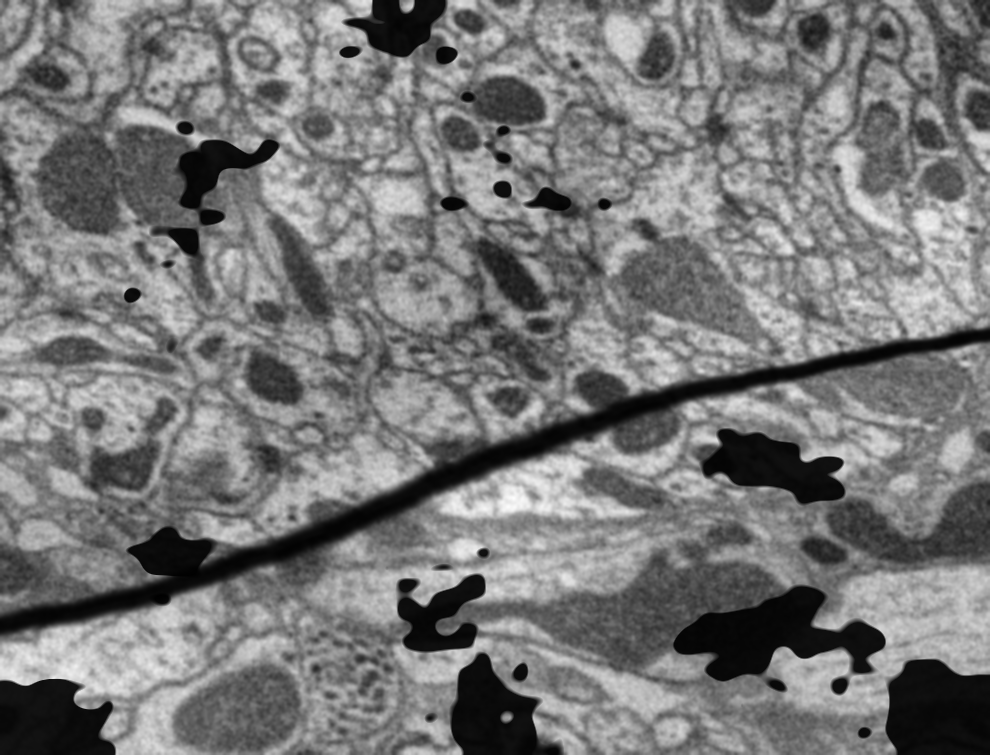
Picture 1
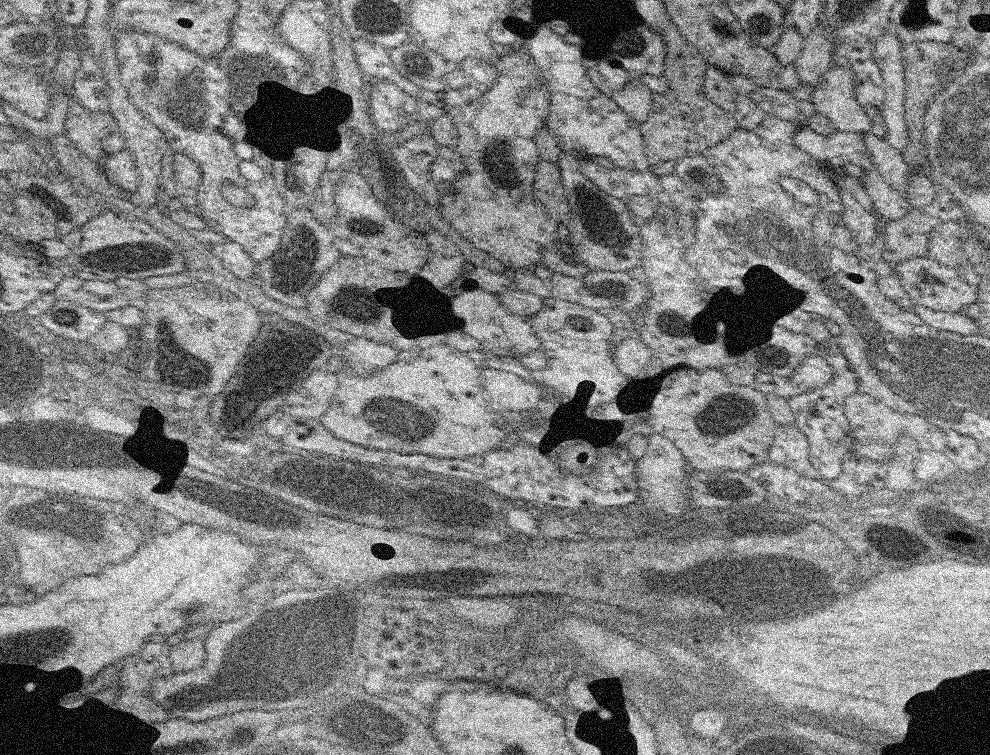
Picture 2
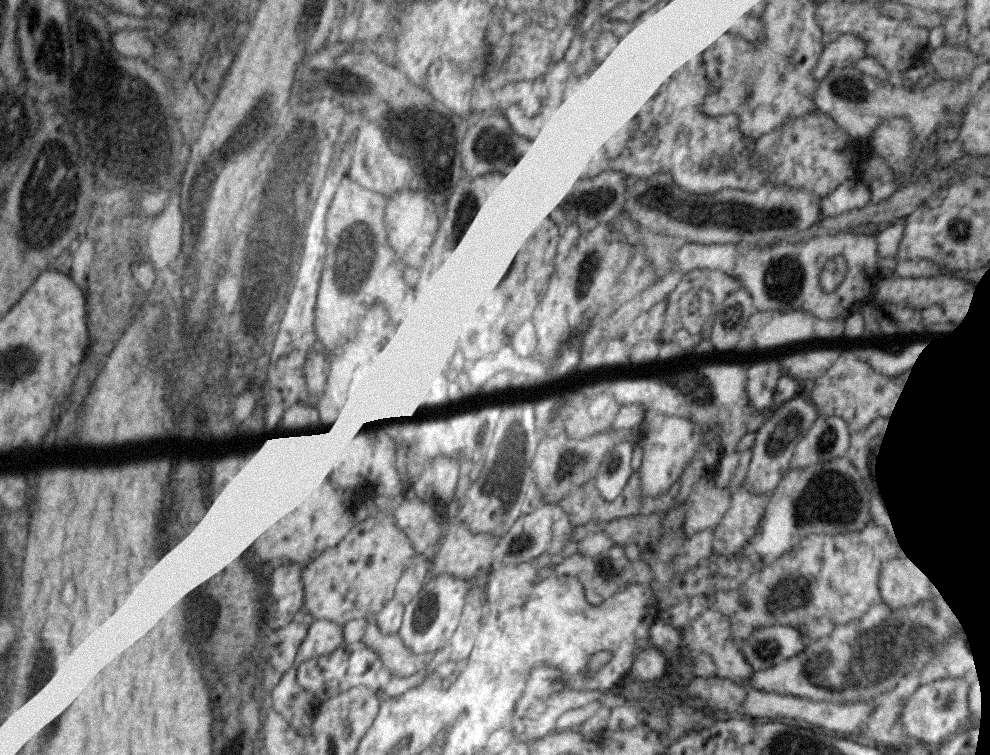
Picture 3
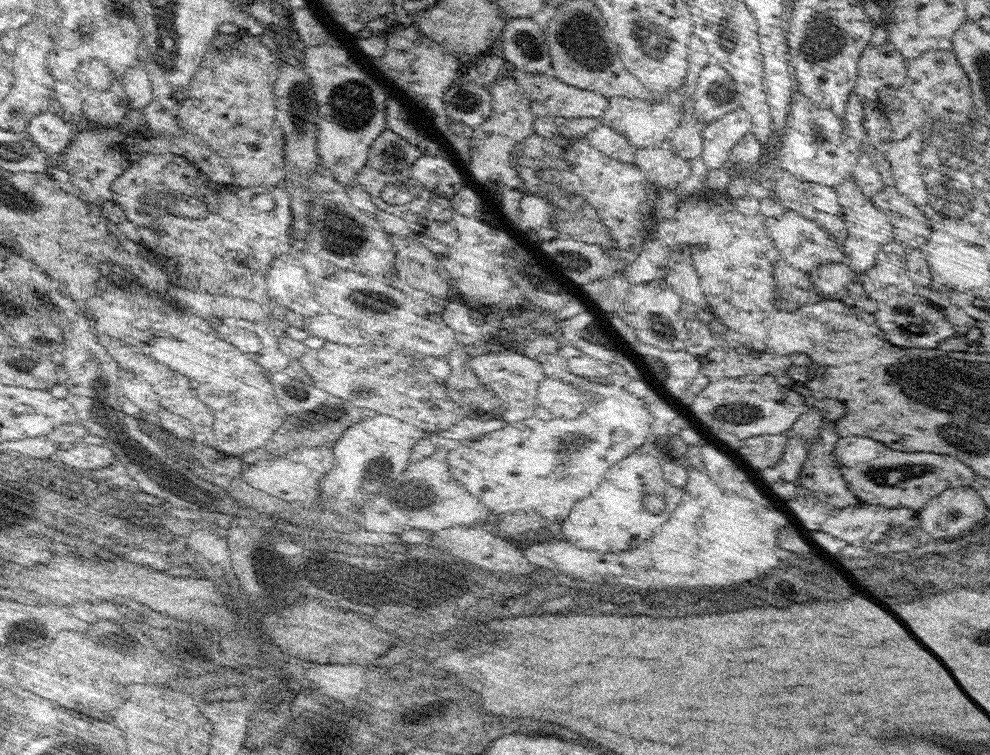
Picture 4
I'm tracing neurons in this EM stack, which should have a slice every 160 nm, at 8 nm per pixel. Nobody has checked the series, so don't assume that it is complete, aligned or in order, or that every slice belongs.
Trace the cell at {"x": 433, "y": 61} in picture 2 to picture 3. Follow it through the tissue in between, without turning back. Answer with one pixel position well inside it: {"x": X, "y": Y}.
{"x": 731, "y": 321}

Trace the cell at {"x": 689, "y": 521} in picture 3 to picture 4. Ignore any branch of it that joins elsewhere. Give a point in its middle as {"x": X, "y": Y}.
{"x": 603, "y": 139}

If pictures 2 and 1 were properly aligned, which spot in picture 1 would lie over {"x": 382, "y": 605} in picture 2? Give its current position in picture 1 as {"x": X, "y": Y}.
{"x": 318, "y": 652}

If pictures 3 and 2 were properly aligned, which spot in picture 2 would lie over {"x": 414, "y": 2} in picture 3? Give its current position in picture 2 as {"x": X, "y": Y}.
{"x": 150, "y": 365}

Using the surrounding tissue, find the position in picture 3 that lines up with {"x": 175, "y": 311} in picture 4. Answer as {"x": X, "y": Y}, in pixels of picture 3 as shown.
{"x": 573, "y": 28}

